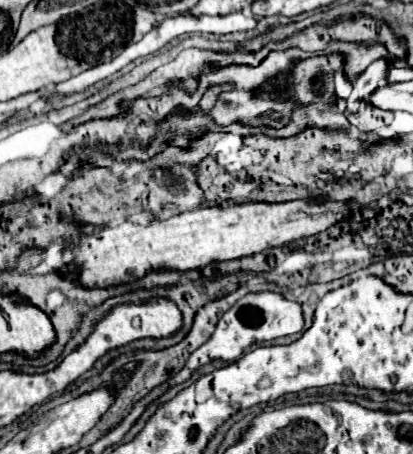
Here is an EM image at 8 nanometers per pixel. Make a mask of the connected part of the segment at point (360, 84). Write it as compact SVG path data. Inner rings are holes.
M376 61L372 63L354 83L354 91L348 99L348 107L358 107L358 101L362 101L366 95L370 95L380 83L384 83L384 75L386 75L386 63L384 61Z

